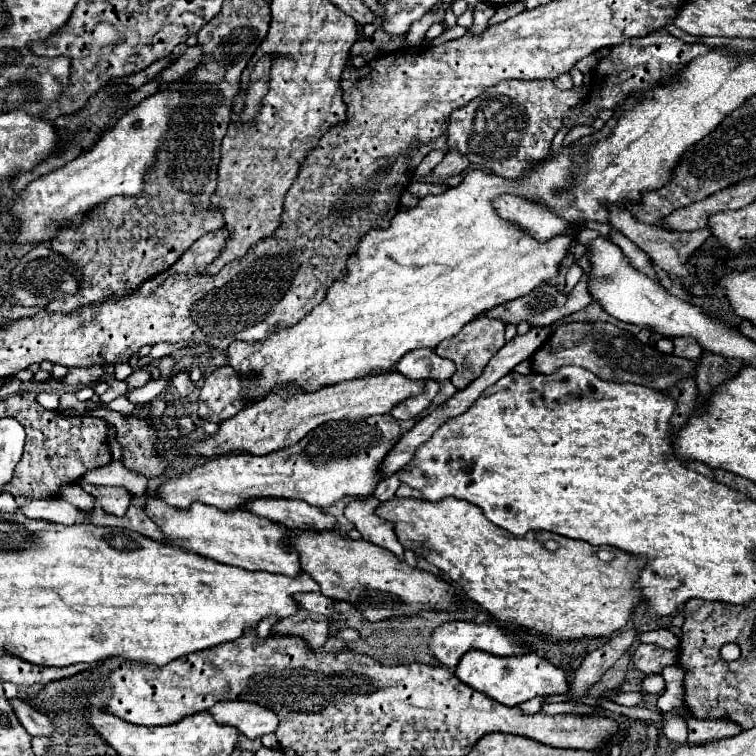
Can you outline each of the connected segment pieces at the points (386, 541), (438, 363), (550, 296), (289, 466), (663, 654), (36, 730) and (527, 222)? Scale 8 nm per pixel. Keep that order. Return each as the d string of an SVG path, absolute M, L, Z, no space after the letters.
M369 498L365 502L353 500L345 508L345 516L349 522L355 524L355 528L361 532L363 540L377 544L377 546L393 552L399 560L403 560L403 546L399 544L399 540L393 532L393 524L375 516L377 504L379 504L377 498Z
M417 348L401 358L399 370L409 378L427 378L441 382L453 376L455 366L447 358L441 358L435 350Z
M583 276L581 280L579 280L579 284L569 292L569 294L563 294L563 292L559 292L555 286L551 286L551 284L541 284L537 290L531 290L529 294L525 294L525 296L521 296L521 298L515 298L515 300L511 300L511 302L505 302L505 304L501 304L501 306L497 306L497 308L491 308L489 312L485 312L485 316L487 318L497 318L497 320L501 320L503 324L513 324L513 326L517 326L519 322L529 322L529 326L551 326L553 322L557 322L557 320L563 320L565 316L569 316L569 314L573 314L573 312L579 312L579 310L583 310L587 304L591 304L593 302L593 296L591 296L591 292L589 292L589 276Z
M391 414L361 420L325 422L301 438L295 446L265 454L227 454L171 478L157 494L175 508L189 508L193 500L221 510L235 510L239 502L257 496L297 498L311 506L327 508L345 496L371 496L381 476L381 464L389 450L399 442L399 422Z
M639 644L633 654L633 662L643 674L661 672L665 666L677 662L677 650L663 650L657 644Z
M13 698L11 706L13 706L17 718L21 720L21 724L25 726L25 730L31 736L47 736L49 738L49 736L53 736L57 732L57 728L49 720L49 716L43 714L43 712L37 712L31 704L21 702L19 698Z
M505 194L493 200L493 206L497 208L501 218L529 230L531 236L537 238L539 242L545 242L555 234L565 234L565 232L571 234L571 226L567 222L563 222L559 216L551 214L545 206L537 202Z

